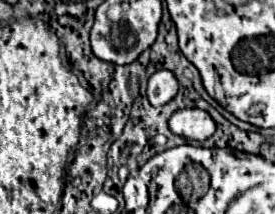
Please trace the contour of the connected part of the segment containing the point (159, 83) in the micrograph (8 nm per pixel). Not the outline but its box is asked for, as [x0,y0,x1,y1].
[147,69,177,107]

